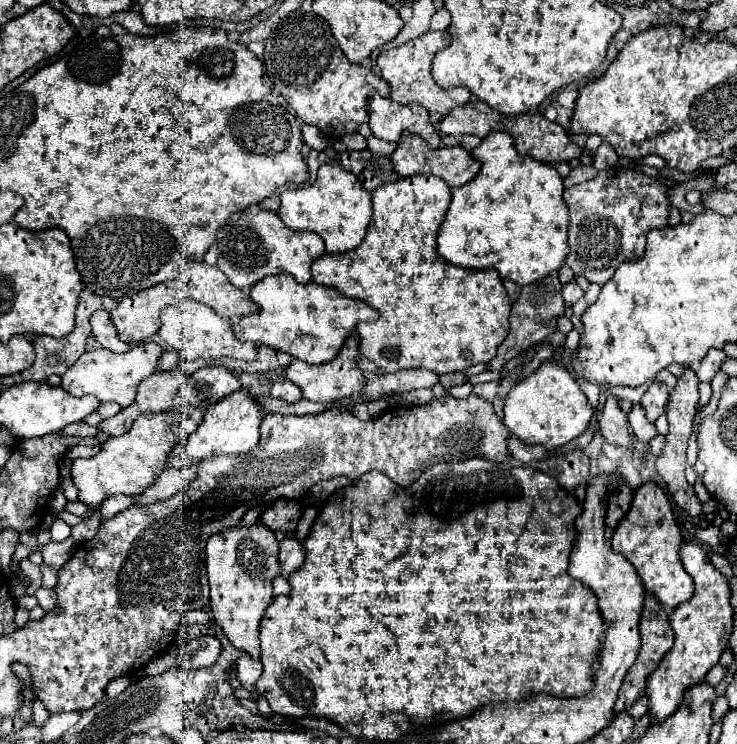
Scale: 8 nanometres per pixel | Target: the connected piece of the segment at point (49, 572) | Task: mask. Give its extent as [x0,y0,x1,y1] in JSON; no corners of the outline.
[40,564,58,588]

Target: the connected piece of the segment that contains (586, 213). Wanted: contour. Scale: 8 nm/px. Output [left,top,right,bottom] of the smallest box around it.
[564,168,670,286]

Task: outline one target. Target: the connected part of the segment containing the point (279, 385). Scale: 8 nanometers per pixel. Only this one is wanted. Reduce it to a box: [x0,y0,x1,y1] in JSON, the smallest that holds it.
[270,380,302,402]

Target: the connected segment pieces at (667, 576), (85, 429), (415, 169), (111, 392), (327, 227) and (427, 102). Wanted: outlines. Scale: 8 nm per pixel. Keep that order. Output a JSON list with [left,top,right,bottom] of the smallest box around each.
[[612,484,694,612],[62,422,98,438],[392,132,480,188],[62,342,162,408],[278,164,370,254],[378,32,470,116]]

